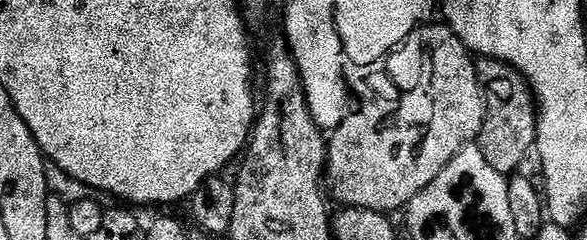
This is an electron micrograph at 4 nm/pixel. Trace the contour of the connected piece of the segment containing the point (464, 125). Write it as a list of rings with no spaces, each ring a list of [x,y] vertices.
[[[425,24],[412,33],[411,41],[424,42],[420,46],[420,50],[424,54],[428,54],[424,58],[425,74],[421,76],[420,83],[416,86],[412,98],[416,102],[412,102],[408,106],[408,110],[412,114],[417,114],[420,118],[408,118],[401,126],[376,126],[373,130],[363,130],[360,126],[352,126],[351,121],[341,124],[337,130],[331,131],[330,137],[327,139],[328,144],[328,160],[326,163],[326,190],[329,195],[332,194],[340,201],[341,207],[357,206],[358,208],[366,208],[367,210],[377,210],[386,215],[391,215],[392,210],[403,211],[407,207],[410,200],[414,200],[414,196],[418,196],[418,192],[422,192],[422,188],[426,188],[426,184],[430,184],[430,180],[434,180],[434,176],[438,176],[438,172],[442,172],[442,168],[446,168],[446,164],[450,164],[450,160],[454,160],[454,156],[458,156],[458,152],[462,152],[462,148],[469,144],[475,143],[480,136],[480,130],[484,126],[484,115],[486,107],[484,104],[484,91],[480,89],[480,78],[476,74],[476,62],[473,55],[462,44],[462,40],[455,32],[446,24],[440,26],[432,26],[433,24]]]

